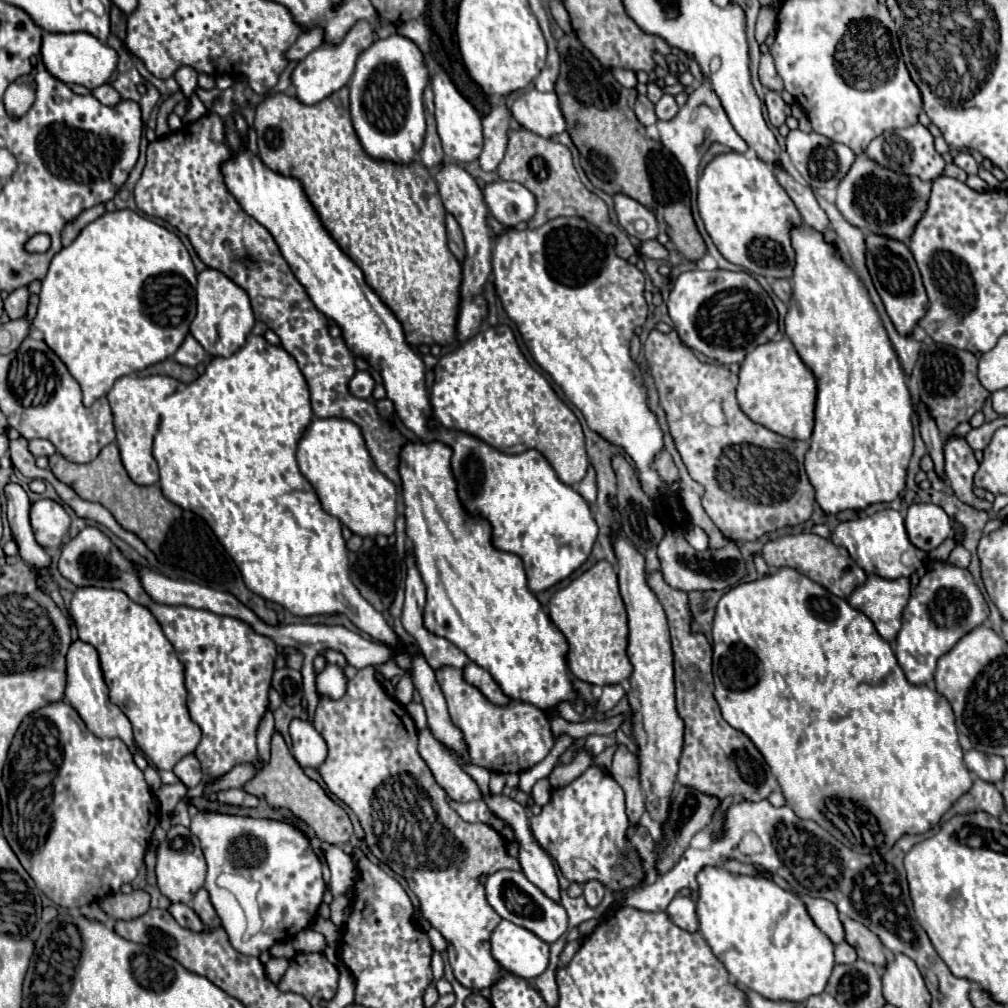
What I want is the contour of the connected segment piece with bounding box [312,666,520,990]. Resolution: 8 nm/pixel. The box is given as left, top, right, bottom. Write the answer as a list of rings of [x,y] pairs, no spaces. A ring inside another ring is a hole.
[[[362,668],[356,672],[354,680],[348,680],[348,692],[340,702],[332,702],[328,698],[320,698],[316,714],[314,714],[314,728],[320,732],[320,736],[326,740],[328,756],[318,766],[318,772],[328,786],[328,790],[342,800],[350,810],[358,816],[364,834],[368,850],[384,864],[388,864],[396,874],[404,876],[410,890],[420,900],[422,916],[448,940],[448,944],[456,952],[456,960],[452,962],[452,972],[456,980],[470,988],[470,990],[482,990],[492,986],[504,970],[498,966],[498,962],[490,954],[488,938],[492,930],[500,924],[500,916],[494,912],[494,908],[488,904],[484,886],[480,884],[480,874],[494,874],[496,870],[508,868],[508,870],[520,870],[518,858],[512,858],[506,854],[502,838],[486,824],[476,822],[468,824],[464,822],[456,810],[448,804],[446,794],[440,786],[436,786],[436,780],[432,778],[432,772],[428,770],[426,762],[418,754],[418,730],[410,718],[408,712],[402,710],[402,706],[392,700],[380,682],[374,678],[374,668]],[[418,808],[432,808],[428,810],[428,832],[424,830],[418,834]]]

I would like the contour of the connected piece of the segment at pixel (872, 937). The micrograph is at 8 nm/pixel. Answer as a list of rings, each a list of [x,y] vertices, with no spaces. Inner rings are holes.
[[[842,918],[842,924],[844,924],[844,938],[856,950],[858,958],[884,968],[886,956],[882,950],[882,942],[876,938],[876,934],[872,934],[864,924],[852,918]]]

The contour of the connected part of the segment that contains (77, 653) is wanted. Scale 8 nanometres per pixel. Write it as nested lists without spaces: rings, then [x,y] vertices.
[[[76,640],[70,650],[68,650],[68,686],[66,686],[66,702],[80,714],[80,718],[84,720],[84,724],[88,726],[88,730],[98,736],[98,738],[118,738],[122,740],[130,752],[134,754],[138,748],[136,748],[136,742],[134,742],[134,734],[132,734],[132,724],[130,720],[126,718],[126,714],[114,706],[110,700],[108,700],[108,688],[104,684],[104,678],[102,678],[102,670],[100,670],[100,660],[98,660],[98,654],[94,650],[94,646],[88,646],[80,640]]]

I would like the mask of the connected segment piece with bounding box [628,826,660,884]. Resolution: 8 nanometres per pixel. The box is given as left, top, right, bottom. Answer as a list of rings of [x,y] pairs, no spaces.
[[[638,826],[636,830],[634,830],[634,834],[630,834],[630,840],[628,840],[630,844],[632,844],[632,848],[636,848],[638,852],[640,852],[640,856],[642,856],[642,862],[644,862],[644,884],[652,884],[652,882],[656,882],[660,876],[656,874],[656,870],[654,870],[654,862],[656,862],[656,854],[652,854],[652,850],[654,850],[654,840],[652,840],[652,836],[648,834],[648,830],[644,828],[644,826]]]

